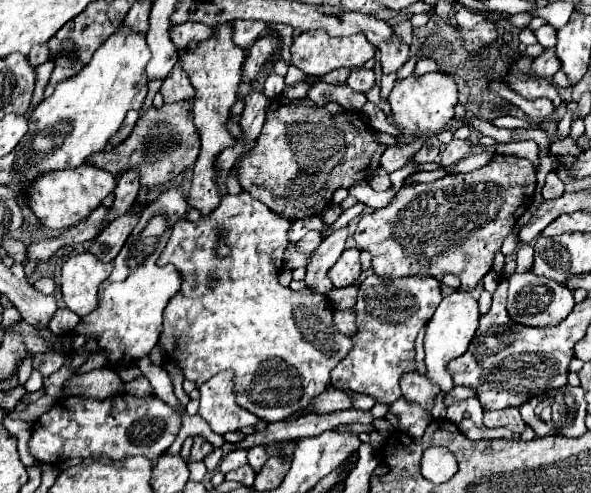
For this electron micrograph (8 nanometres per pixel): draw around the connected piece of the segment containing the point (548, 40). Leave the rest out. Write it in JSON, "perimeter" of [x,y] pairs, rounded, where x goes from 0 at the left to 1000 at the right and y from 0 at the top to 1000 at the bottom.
{"perimeter":[[[924,49],[904,63],[910,85],[922,97],[939,95],[942,87],[941,59],[931,49]]]}

